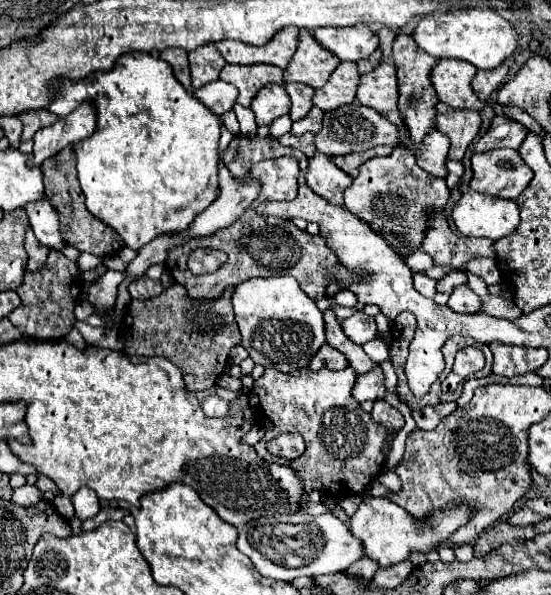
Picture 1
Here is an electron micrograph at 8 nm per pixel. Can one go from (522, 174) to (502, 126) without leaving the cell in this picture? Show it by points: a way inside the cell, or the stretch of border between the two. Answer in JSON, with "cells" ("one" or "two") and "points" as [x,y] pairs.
{"cells":"two","points":[[475,152],[484,153],[492,150],[497,150],[500,148],[511,148],[515,151],[518,151]]}

